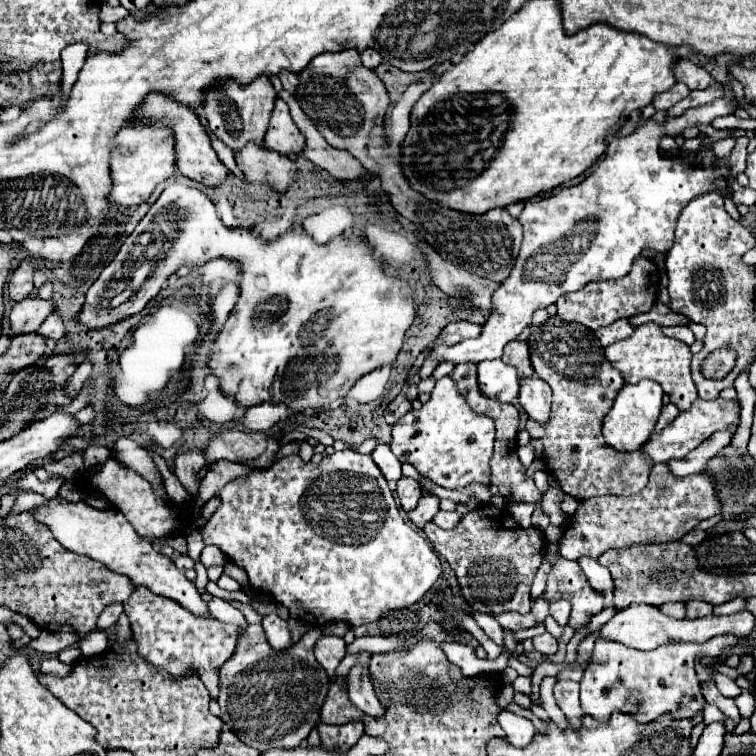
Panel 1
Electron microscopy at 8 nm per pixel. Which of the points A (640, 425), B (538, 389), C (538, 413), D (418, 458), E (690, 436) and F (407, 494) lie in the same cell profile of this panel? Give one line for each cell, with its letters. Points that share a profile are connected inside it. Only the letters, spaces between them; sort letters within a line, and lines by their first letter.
A
B C
D
E
F

